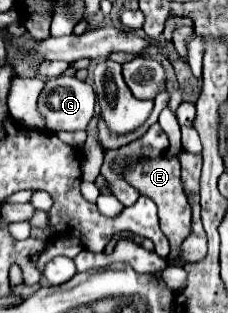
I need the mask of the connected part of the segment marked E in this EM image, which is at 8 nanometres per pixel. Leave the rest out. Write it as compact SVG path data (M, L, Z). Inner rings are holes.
M179 153L175 155L159 155L159 157L145 157L145 159L137 159L137 161L129 161L127 165L119 165L119 163L111 163L113 171L121 173L123 179L129 181L129 185L133 185L135 189L139 189L141 195L149 197L155 201L157 209L159 209L159 225L163 235L169 239L169 255L167 255L167 263L175 265L179 259L179 245L187 239L187 235L191 233L191 207L187 203L187 195L183 191L181 185L181 165L179 165Z

